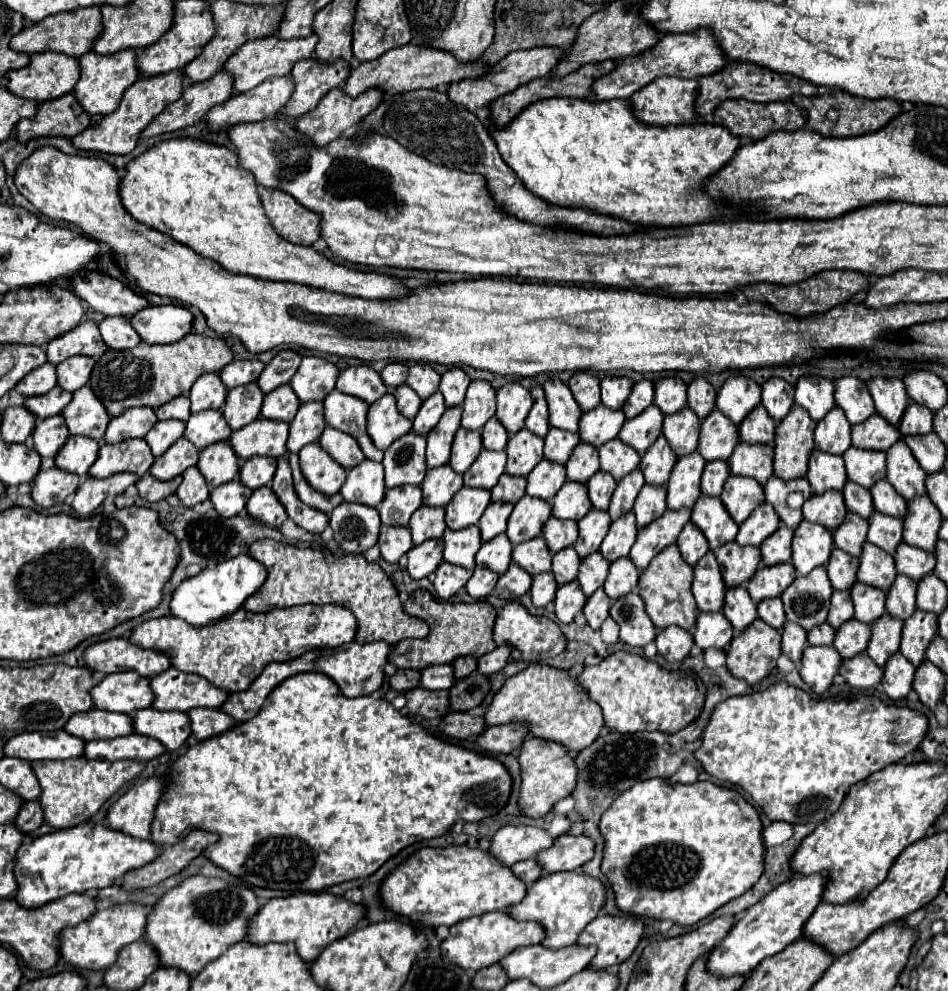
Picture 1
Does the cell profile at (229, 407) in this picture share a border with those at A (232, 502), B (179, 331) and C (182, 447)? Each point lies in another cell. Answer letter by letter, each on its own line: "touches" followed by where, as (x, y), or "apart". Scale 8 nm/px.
A: apart
B: apart
C: apart

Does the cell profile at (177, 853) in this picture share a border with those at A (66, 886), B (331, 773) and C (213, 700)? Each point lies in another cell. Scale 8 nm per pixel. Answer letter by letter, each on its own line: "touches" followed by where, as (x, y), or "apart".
A: touches (140, 866)
B: touches (201, 830)
C: apart

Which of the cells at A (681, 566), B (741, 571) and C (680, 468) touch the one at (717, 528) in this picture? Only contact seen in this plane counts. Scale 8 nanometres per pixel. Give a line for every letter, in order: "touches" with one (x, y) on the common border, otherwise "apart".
A: apart
B: touches (723, 544)
C: touches (695, 501)

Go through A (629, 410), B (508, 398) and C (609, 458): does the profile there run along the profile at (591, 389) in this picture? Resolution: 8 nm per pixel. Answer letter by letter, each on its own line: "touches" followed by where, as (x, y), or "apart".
A: apart
B: apart
C: apart

